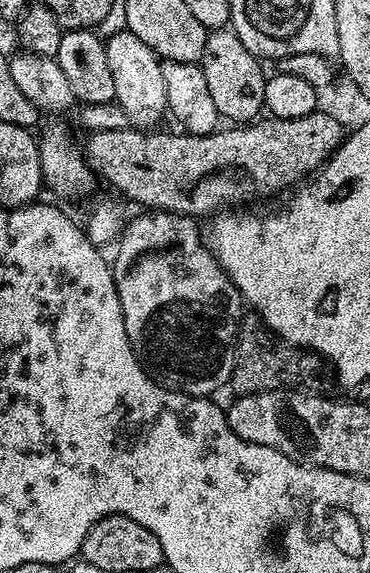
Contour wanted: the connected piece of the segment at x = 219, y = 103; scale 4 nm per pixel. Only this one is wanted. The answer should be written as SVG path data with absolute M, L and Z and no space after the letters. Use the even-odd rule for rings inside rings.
M224 28L208 33L201 65L205 72L209 97L213 99L220 119L227 121L228 118L228 123L231 124L250 124L264 113L267 78L259 67L262 66L260 59L256 58L253 52L249 52L245 44L241 44L234 30Z

